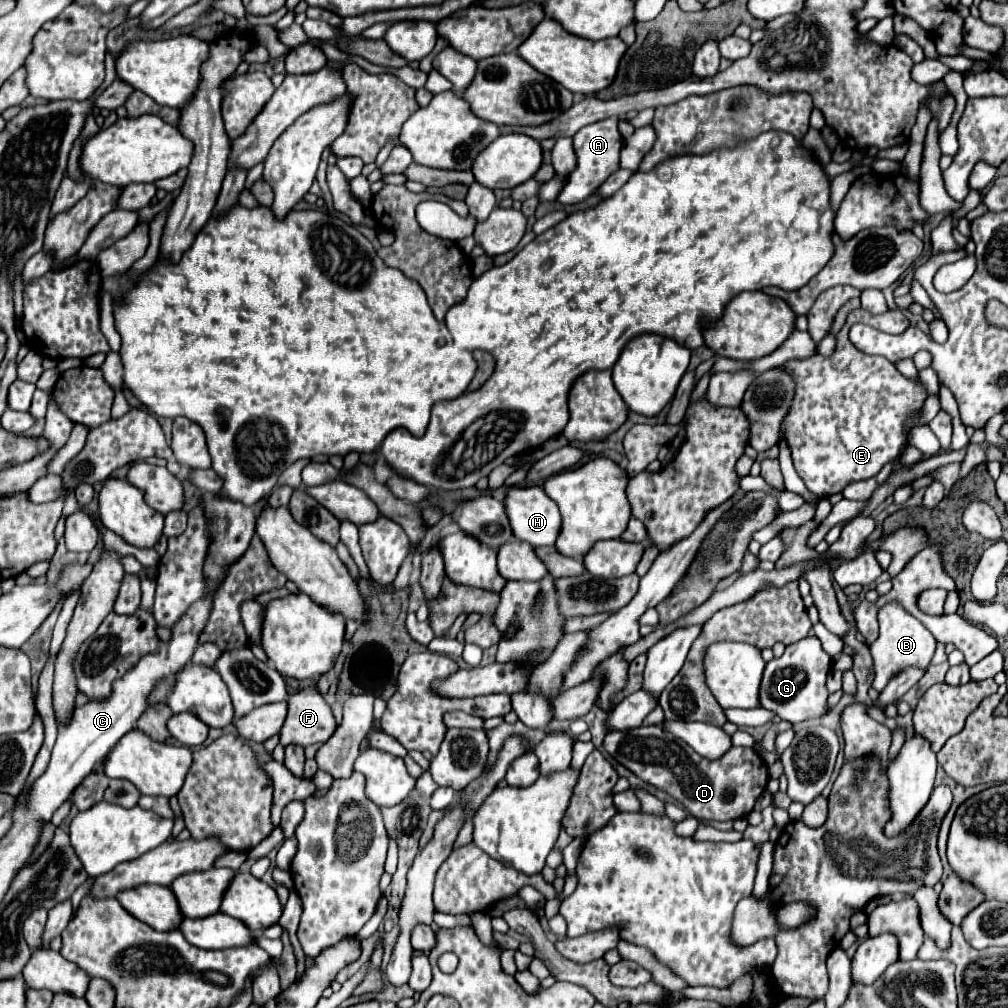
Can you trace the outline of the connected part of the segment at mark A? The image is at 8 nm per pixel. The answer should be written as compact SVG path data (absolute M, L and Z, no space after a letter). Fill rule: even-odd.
M618 117L602 119L582 127L574 135L574 151L578 157L578 165L570 173L564 189L558 195L558 201L564 205L574 205L584 201L590 193L594 193L614 171L620 169L620 149L622 149L622 135L618 131Z

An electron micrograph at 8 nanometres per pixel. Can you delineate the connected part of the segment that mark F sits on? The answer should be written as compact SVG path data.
M310 687L288 699L288 715L280 729L280 745L324 743L336 729L334 715L322 695Z

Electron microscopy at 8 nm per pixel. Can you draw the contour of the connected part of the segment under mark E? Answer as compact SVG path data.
M856 309L848 315L844 327L836 335L838 345L836 345L836 351L832 357L814 355L804 361L784 363L786 369L794 375L796 395L794 395L790 413L782 423L782 431L786 433L788 445L792 449L792 459L794 459L794 467L796 467L798 475L802 477L806 487L818 497L840 493L852 481L874 477L882 469L884 463L892 461L904 445L902 423L904 423L906 415L912 411L918 411L926 399L926 391L920 385L920 381L914 383L914 381L906 379L896 369L896 365L890 363L886 357L862 353L848 341L848 331L856 323L864 323L864 325L870 325L874 329L880 329L880 331L892 333L892 335L902 333L910 325L908 319L900 311L886 311L882 315L870 315L864 309Z

